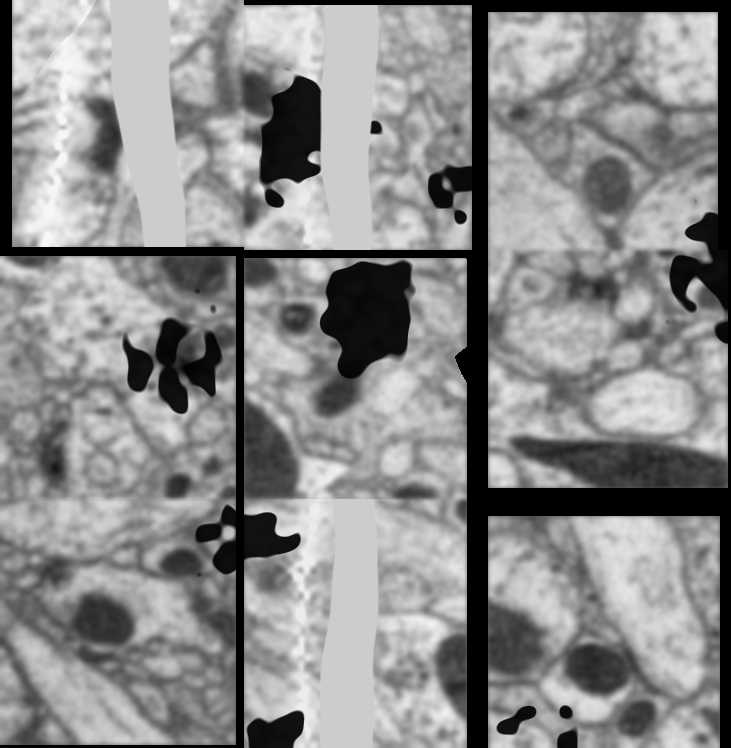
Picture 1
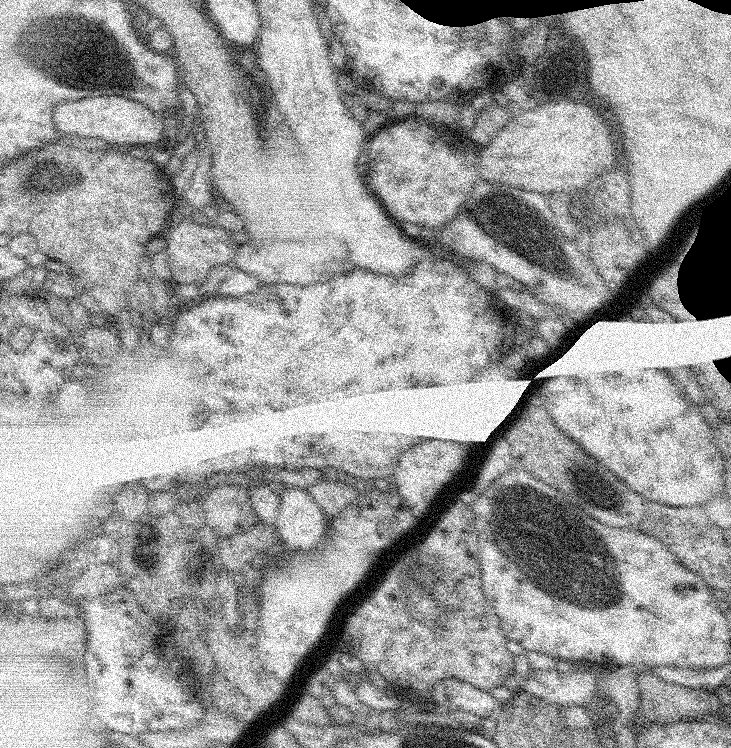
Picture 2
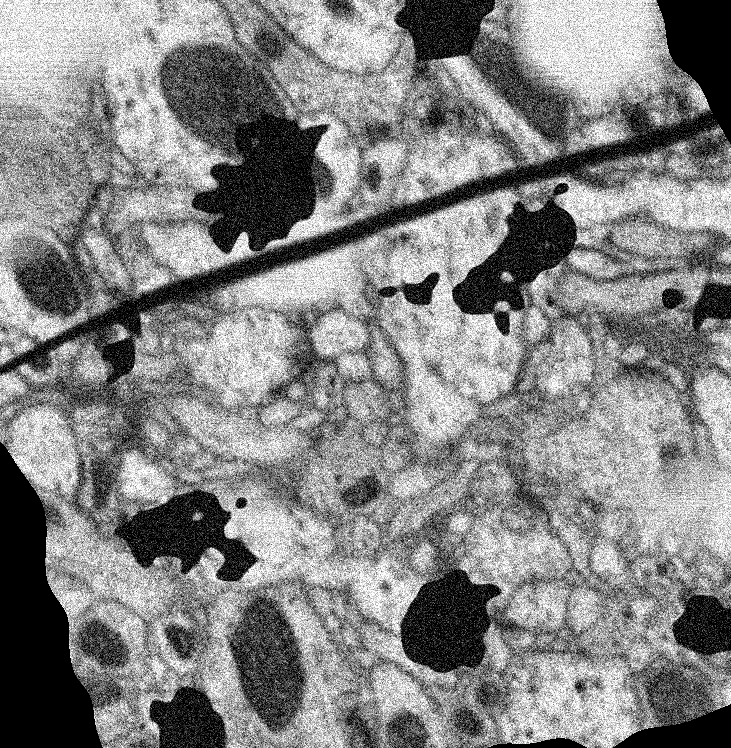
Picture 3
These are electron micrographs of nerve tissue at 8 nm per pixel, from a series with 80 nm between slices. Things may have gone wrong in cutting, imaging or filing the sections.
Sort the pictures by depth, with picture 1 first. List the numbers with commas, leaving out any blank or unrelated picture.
1, 3, 2

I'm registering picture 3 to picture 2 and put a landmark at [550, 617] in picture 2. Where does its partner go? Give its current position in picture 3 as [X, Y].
[157, 131]

